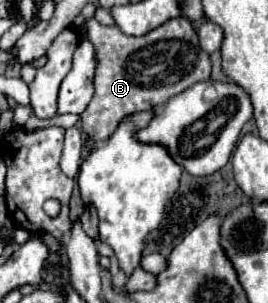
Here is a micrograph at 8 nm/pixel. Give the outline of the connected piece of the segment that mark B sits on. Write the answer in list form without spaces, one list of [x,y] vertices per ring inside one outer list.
[[[184,16],[172,18],[144,36],[128,36],[116,26],[98,24],[98,20],[94,18],[86,22],[86,32],[88,32],[90,42],[96,48],[98,66],[96,66],[96,76],[94,76],[96,92],[90,104],[86,106],[86,110],[82,112],[82,132],[86,132],[94,142],[106,142],[116,130],[118,122],[126,118],[128,114],[138,112],[138,110],[148,110],[148,108],[162,108],[172,96],[210,78],[210,56],[204,50],[200,50],[198,36],[190,20]]]

